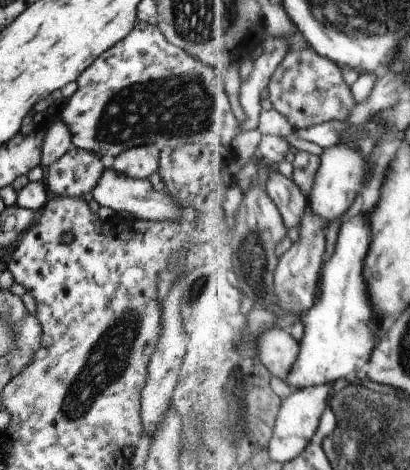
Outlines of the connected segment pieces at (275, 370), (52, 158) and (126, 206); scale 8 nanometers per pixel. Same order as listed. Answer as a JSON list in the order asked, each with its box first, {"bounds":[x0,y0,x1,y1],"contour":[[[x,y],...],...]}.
[{"bounds":[258,328,302,381],"contour":[[[274,328],[258,338],[260,358],[274,376],[287,381],[300,358],[302,344],[294,339],[289,328]]]},{"bounds":[40,119,73,170],"contour":[[[51,119],[50,128],[46,130],[46,136],[42,140],[42,152],[40,166],[46,170],[52,164],[56,164],[64,153],[73,146],[70,140],[70,130],[61,120]]]},{"bounds":[91,167,180,220],"contour":[[[106,167],[98,180],[98,184],[91,190],[93,198],[100,206],[112,208],[118,214],[126,214],[129,218],[138,220],[178,220],[180,210],[176,210],[174,200],[165,191],[156,191],[148,179],[130,178],[114,168]]]}]

